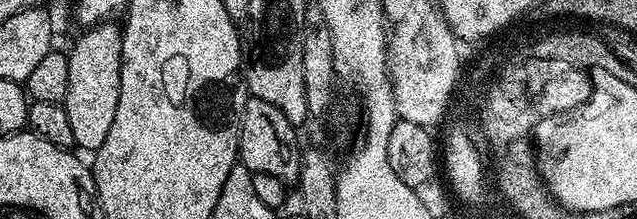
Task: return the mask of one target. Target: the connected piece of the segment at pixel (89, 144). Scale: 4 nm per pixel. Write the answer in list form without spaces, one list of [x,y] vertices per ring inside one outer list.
[[[105,21],[87,28],[84,36],[67,52],[70,61],[70,85],[66,88],[64,108],[70,117],[76,147],[81,152],[94,153],[106,141],[114,113],[118,113],[118,93],[122,85],[122,31],[115,22]]]

